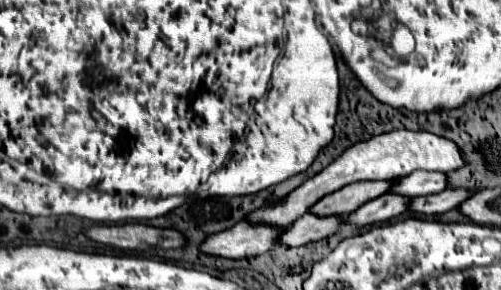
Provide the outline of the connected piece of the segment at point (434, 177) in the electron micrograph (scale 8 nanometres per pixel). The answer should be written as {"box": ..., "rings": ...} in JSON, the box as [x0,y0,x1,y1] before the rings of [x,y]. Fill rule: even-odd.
{"box":[391,172,447,198],"rings":[[[411,172],[411,176],[403,176],[393,180],[391,194],[413,198],[413,196],[427,196],[435,192],[443,192],[447,188],[447,176],[441,172]]]}

